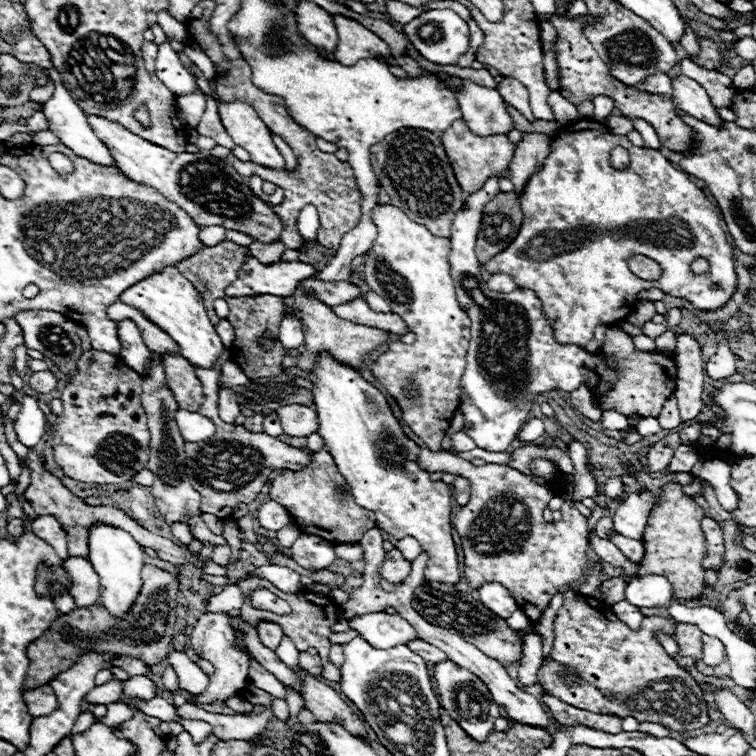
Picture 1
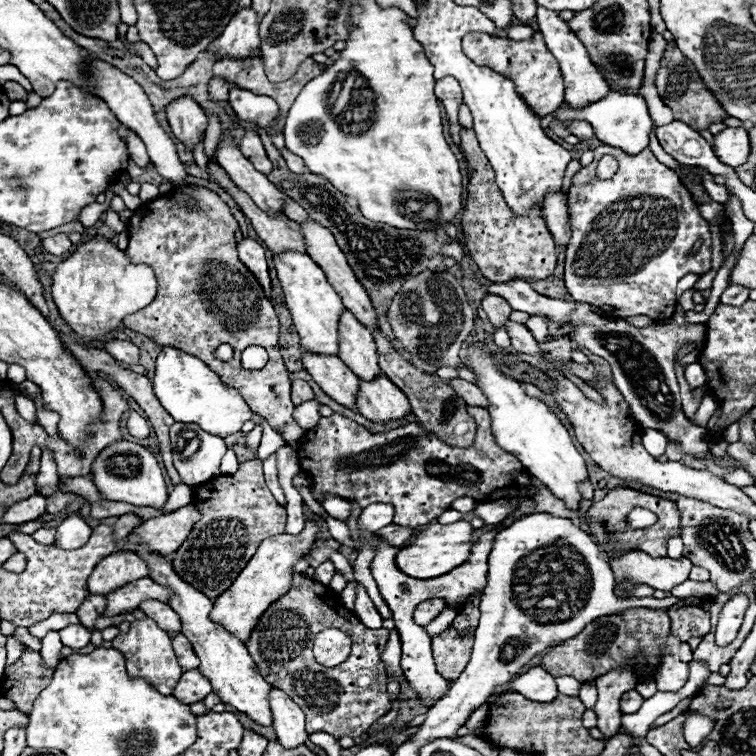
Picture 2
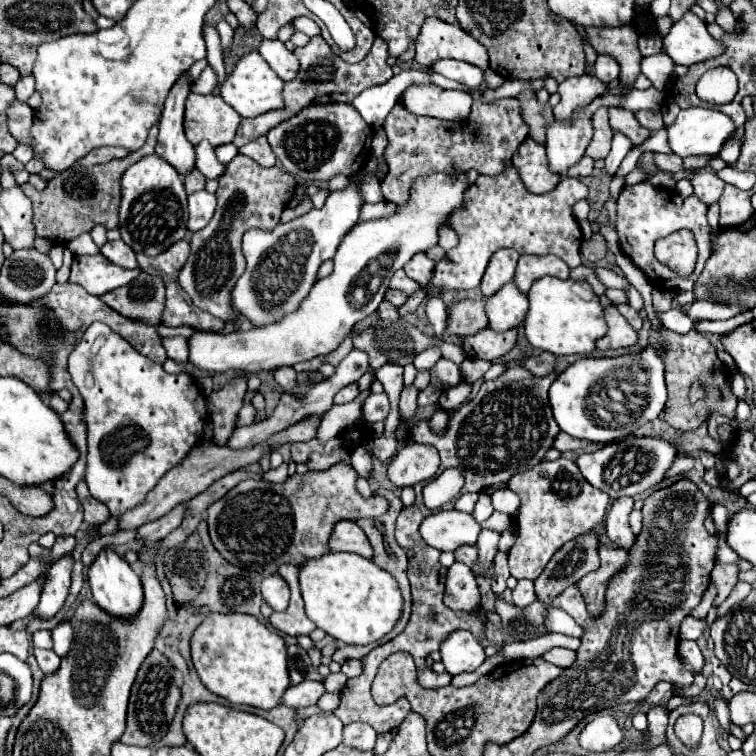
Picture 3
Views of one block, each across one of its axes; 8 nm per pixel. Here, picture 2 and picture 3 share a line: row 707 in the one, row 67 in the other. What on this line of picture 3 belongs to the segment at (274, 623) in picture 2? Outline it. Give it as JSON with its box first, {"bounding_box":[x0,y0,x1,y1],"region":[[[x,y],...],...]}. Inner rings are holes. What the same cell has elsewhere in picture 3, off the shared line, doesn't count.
{"bounding_box":[234,36,392,148],"region":[[[312,36],[310,42],[304,48],[296,48],[296,58],[300,60],[300,70],[296,72],[296,78],[292,82],[284,84],[284,108],[276,112],[266,112],[264,116],[256,116],[250,120],[242,120],[234,138],[234,146],[240,148],[258,136],[264,136],[270,128],[278,126],[282,120],[294,116],[298,110],[310,106],[310,104],[328,104],[328,102],[352,102],[362,90],[384,84],[392,78],[392,68],[386,64],[388,48],[382,38],[376,38],[372,44],[372,50],[368,56],[358,64],[348,64],[340,56],[332,56],[332,48],[328,46],[322,36]]]}

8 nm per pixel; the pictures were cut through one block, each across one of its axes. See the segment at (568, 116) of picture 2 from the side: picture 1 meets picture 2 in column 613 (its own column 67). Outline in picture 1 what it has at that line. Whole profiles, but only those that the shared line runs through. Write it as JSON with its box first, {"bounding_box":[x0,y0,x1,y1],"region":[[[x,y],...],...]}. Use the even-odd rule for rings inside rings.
{"bounding_box":[42,68,116,166],"region":[[[51,68],[48,70],[48,73],[49,76],[52,76],[54,84],[56,84],[52,98],[50,98],[50,100],[48,100],[48,102],[42,106],[42,112],[44,112],[44,116],[48,118],[50,130],[52,130],[52,132],[54,132],[54,134],[60,138],[60,142],[62,142],[64,146],[72,148],[72,150],[74,150],[78,156],[88,158],[88,160],[98,162],[98,164],[104,164],[104,166],[108,166],[108,164],[116,164],[116,162],[114,162],[114,158],[112,158],[112,154],[108,152],[106,144],[104,144],[104,142],[100,142],[100,138],[94,134],[94,130],[90,128],[90,124],[86,122],[84,112],[78,108],[78,104],[76,104],[76,100],[72,98],[72,94],[70,94],[70,92],[64,88],[62,78],[60,78],[58,70],[56,70],[56,68]]]}

